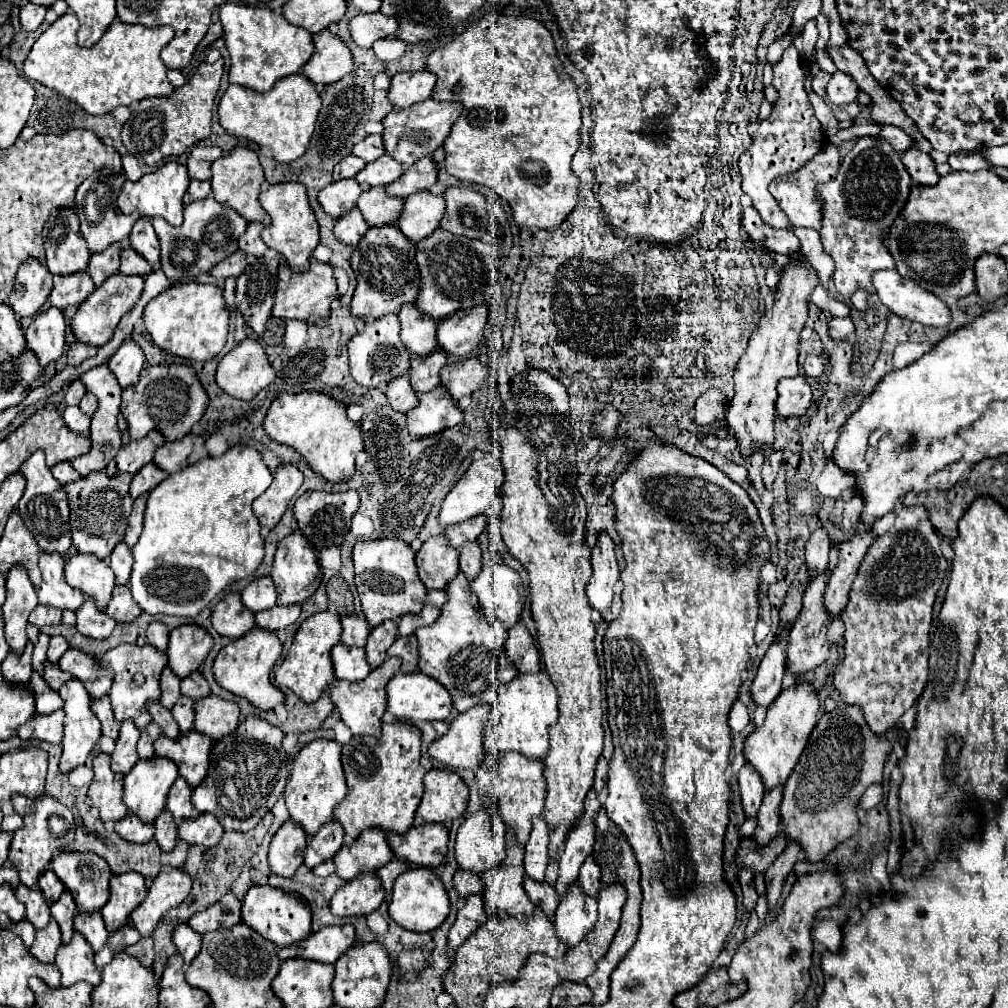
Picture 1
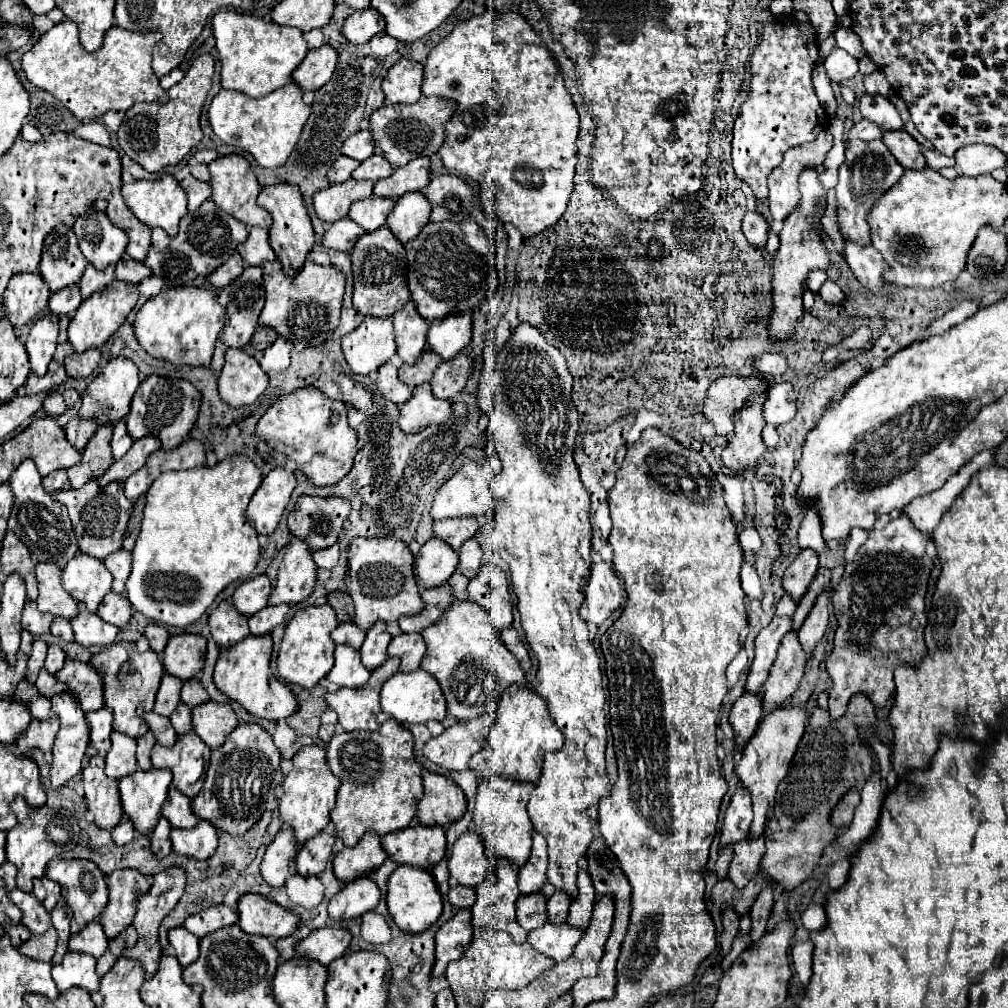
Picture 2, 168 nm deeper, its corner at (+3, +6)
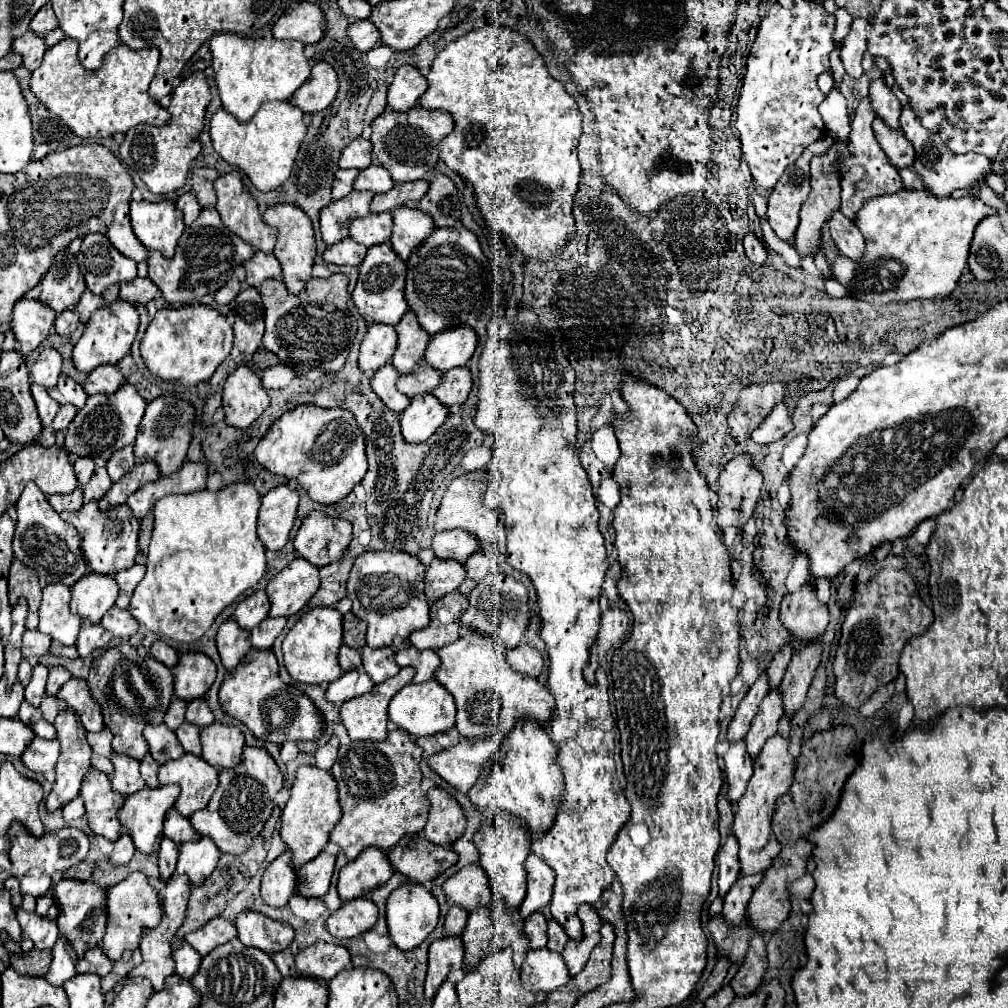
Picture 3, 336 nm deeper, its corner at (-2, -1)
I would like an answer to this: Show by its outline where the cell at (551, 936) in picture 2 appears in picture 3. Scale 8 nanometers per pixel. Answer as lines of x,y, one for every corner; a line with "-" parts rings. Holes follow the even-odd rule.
547,948
529,950
521,966
521,982
529,992
553,992
569,982
567,966
561,954
547,952

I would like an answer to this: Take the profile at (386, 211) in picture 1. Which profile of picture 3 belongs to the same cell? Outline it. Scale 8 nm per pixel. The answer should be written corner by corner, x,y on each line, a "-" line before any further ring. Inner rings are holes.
385,212
385,214
369,214
363,220
353,220
351,222
349,236
355,242
371,248
375,244
389,242
391,226
393,226
393,218
391,218
389,212

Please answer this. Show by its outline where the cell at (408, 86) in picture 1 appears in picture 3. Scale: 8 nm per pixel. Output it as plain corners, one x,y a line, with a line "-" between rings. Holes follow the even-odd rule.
401,66
395,72
395,78
389,86
387,102
391,110
407,112
411,106
417,104
419,96
427,90
427,80
415,66

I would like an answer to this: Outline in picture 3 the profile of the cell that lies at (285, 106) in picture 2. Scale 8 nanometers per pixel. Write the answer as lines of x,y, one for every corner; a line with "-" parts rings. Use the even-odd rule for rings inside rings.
267,102
247,124
237,124
229,112
217,110
211,118
209,136
213,150
227,164
243,170
259,192
269,192
279,188
289,178
305,132
307,128
303,124
303,112
299,112
299,108
289,102

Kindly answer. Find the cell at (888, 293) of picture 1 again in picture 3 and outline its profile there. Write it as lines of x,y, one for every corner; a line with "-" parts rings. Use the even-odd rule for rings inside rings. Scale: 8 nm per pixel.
835,210
831,214
831,218
827,220
827,224
829,224
831,236
833,236
837,248
845,256
859,260
865,252
865,244
863,244
863,236
861,236
859,228
855,228
855,224
847,216
843,216
841,210

